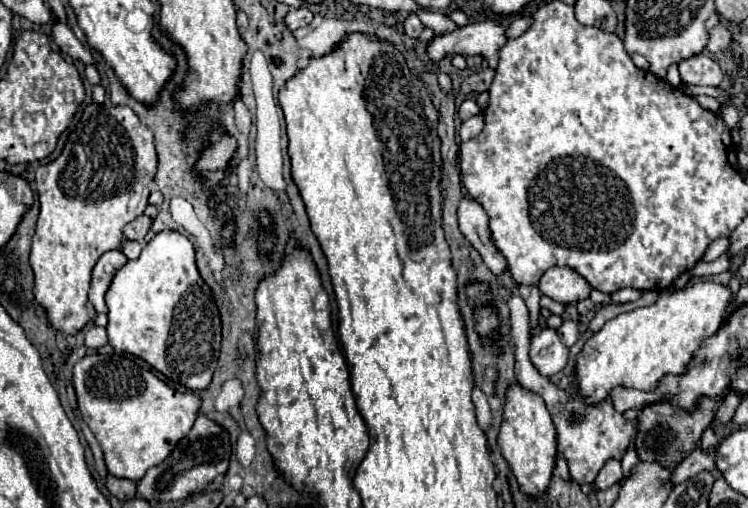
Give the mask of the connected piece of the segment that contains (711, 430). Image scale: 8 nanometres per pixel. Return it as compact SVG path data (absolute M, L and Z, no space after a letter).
M710 424L710 426L704 430L704 434L702 434L702 448L704 448L704 450L710 450L710 446L716 446L718 440L720 440L720 438L718 438L718 434L716 434L716 428L714 428L714 424Z

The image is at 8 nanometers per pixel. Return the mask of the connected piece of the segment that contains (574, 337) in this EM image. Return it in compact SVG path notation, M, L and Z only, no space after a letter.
M564 322L560 328L558 328L558 336L560 340L570 348L574 346L578 340L580 340L580 332L578 332L578 326L574 322Z

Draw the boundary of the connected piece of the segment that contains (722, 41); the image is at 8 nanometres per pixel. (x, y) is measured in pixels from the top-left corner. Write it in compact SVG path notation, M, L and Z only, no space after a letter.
M714 14L714 16L708 18L706 28L710 30L708 50L710 50L712 54L716 54L716 52L724 52L724 50L732 44L732 34L730 34L730 30L722 24L722 20L720 20L718 14Z

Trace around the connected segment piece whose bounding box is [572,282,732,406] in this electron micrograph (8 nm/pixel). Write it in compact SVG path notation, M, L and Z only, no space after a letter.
M696 282L676 292L660 292L656 304L636 308L606 322L600 332L586 340L582 352L574 360L574 378L578 394L586 406L598 406L608 400L616 386L654 392L662 378L680 376L702 342L718 332L722 314L732 294L726 286L714 282Z

